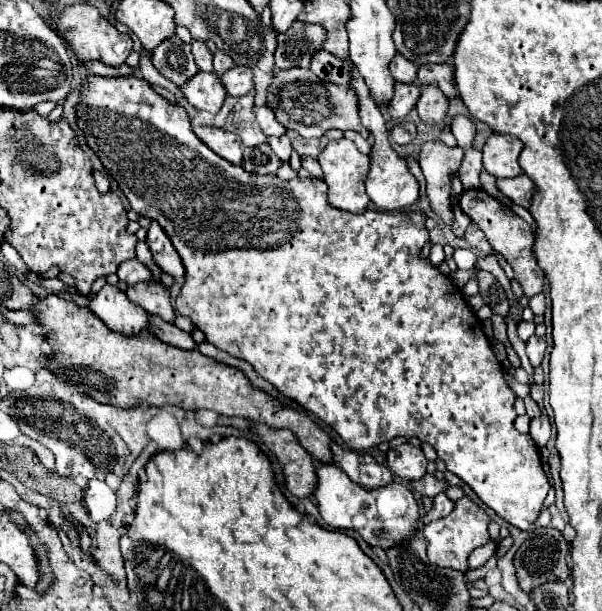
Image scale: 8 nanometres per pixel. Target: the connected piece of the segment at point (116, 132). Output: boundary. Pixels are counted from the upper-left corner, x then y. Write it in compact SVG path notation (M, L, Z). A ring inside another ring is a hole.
M91 75L81 87L81 101L77 103L77 127L85 133L87 145L95 151L103 167L111 173L119 189L129 199L131 209L143 217L157 221L169 235L185 265L185 283L177 297L177 313L189 317L195 327L205 333L209 343L227 351L233 357L247 361L259 377L269 381L279 393L297 401L319 421L329 425L351 449L365 451L399 435L417 437L419 441L433 445L437 455L445 461L447 471L463 479L477 493L477 497L499 517L523 531L527 531L535 523L543 509L543 499L547 497L547 491L551 487L541 467L539 449L529 435L523 435L513 427L513 421L517 417L513 407L517 395L503 379L501 363L491 351L491 343L483 333L479 317L463 299L461 291L457 291L453 281L439 273L439 269L433 267L429 259L419 257L423 245L429 241L429 231L425 229L425 217L421 213L345 213L327 203L327 185L323 183L323 179L295 177L291 181L283 181L277 175L247 173L241 165L225 161L223 157L213 153L201 139L197 139L197 135L191 131L187 111L181 105L171 103L159 93L155 93L143 77L129 75L111 79Z

